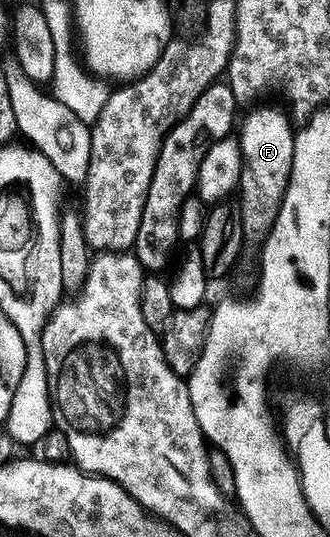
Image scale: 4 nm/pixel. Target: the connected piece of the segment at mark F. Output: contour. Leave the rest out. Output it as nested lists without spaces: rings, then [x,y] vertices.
[[[261,108],[248,110],[251,112],[244,119],[242,116],[241,126],[238,128],[240,131],[237,131],[239,148],[243,154],[243,168],[237,188],[237,206],[243,230],[243,250],[247,253],[258,252],[269,237],[279,216],[293,169],[296,128],[292,120],[284,112],[283,116],[275,109]]]

